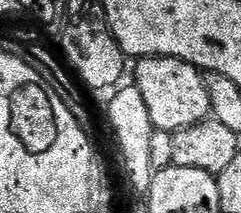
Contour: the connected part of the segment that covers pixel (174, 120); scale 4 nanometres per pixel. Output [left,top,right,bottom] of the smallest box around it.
[134,58,211,134]

